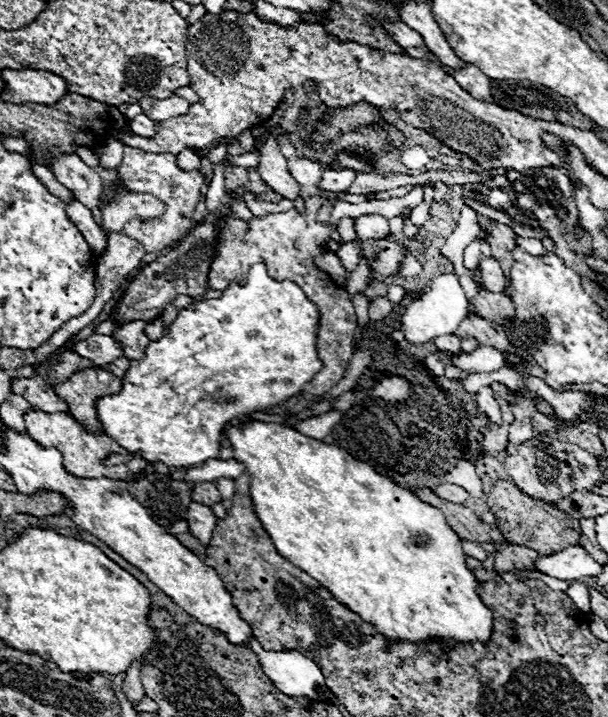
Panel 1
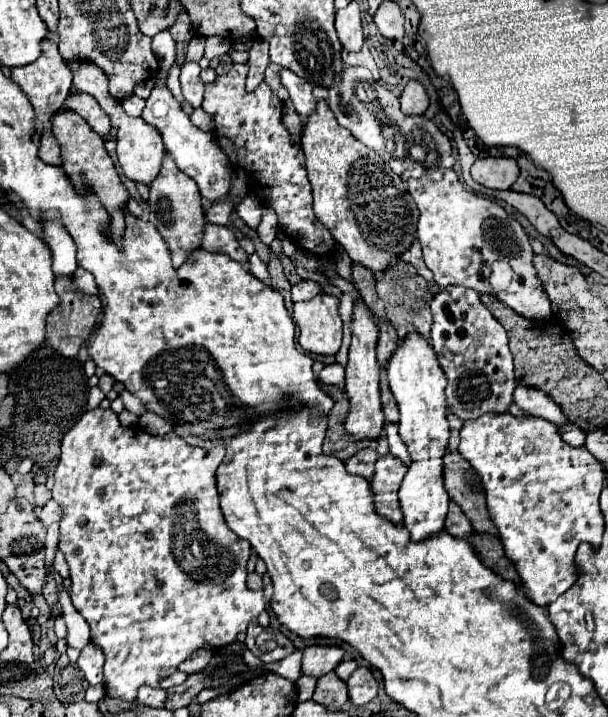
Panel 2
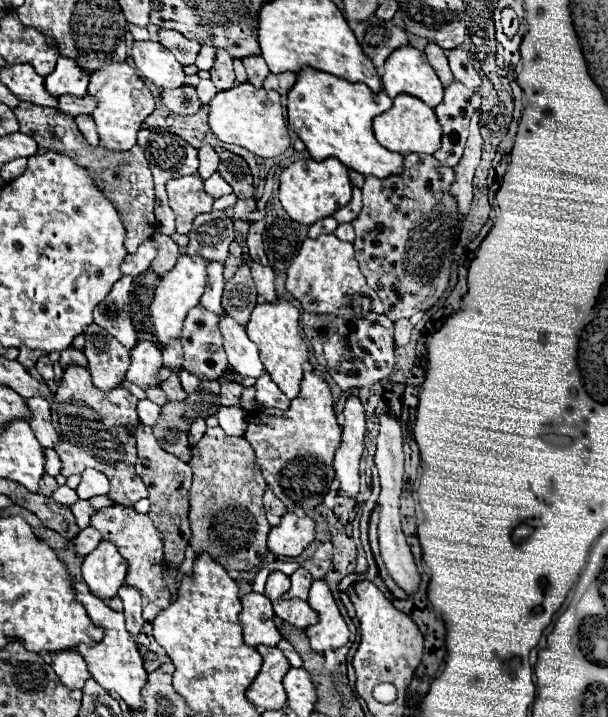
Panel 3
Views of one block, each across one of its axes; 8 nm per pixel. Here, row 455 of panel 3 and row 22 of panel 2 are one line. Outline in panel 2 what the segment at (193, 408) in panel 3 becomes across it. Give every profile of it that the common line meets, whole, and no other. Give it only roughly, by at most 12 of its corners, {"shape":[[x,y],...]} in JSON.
{"shape":[[180,8],[170,34],[176,42],[188,42],[190,18]]}

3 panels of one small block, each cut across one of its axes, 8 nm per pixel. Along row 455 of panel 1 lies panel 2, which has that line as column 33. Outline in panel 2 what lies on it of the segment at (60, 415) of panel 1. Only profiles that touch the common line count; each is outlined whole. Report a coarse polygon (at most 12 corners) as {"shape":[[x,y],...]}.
{"shape":[[42,40],[36,62],[12,68],[28,96],[40,138],[62,108],[72,72],[58,46]]}

